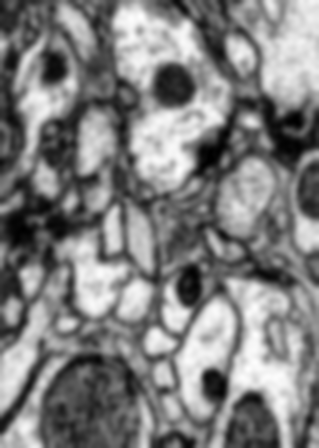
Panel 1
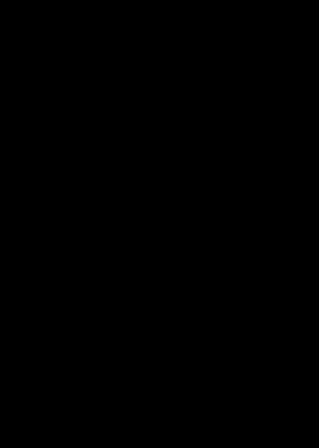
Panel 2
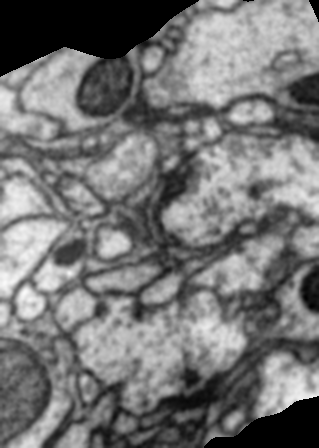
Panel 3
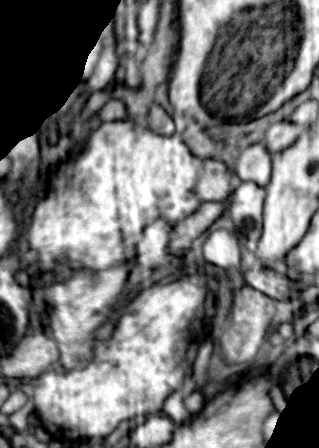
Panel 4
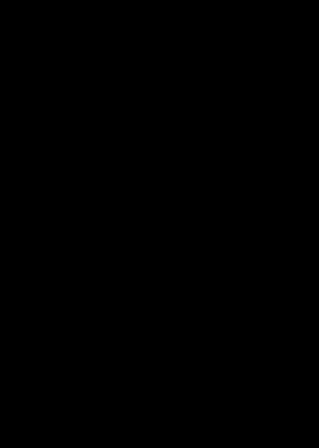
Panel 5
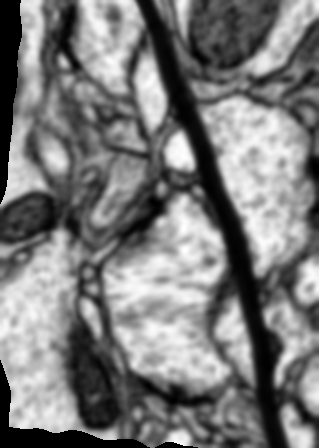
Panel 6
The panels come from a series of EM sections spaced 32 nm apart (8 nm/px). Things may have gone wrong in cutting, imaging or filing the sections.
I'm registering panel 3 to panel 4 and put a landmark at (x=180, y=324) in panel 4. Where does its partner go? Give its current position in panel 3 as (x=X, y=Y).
(x=184, y=197)

